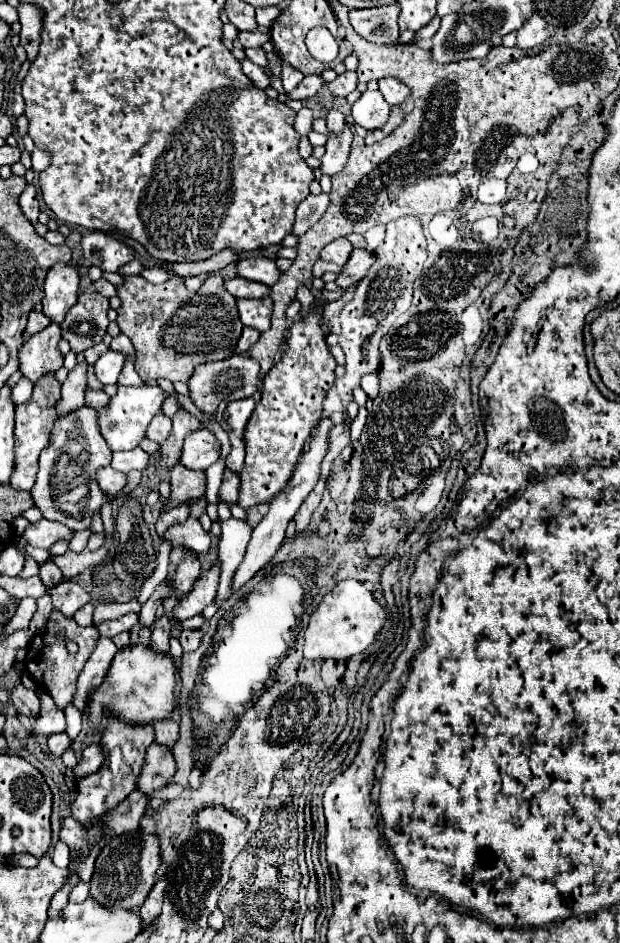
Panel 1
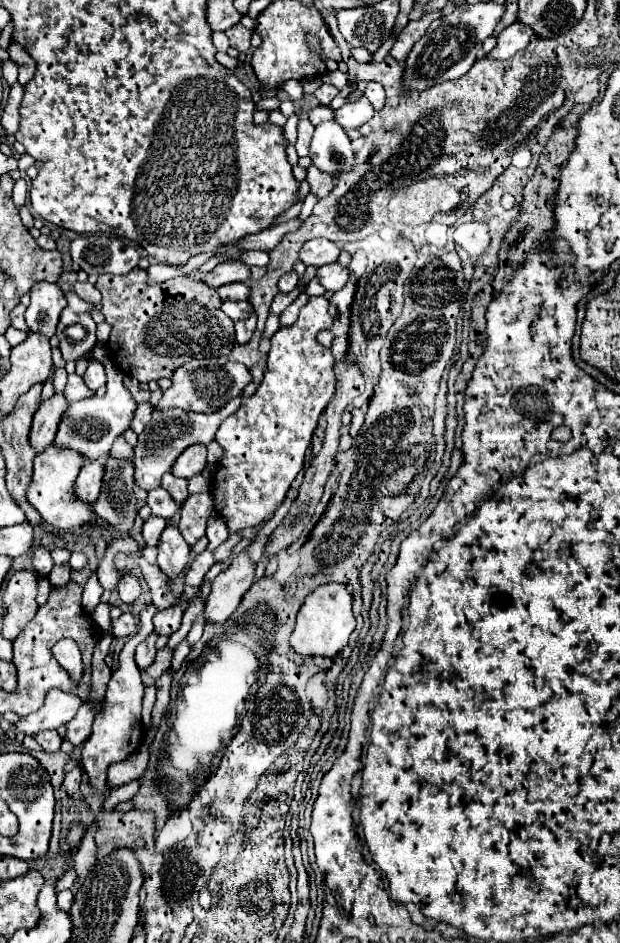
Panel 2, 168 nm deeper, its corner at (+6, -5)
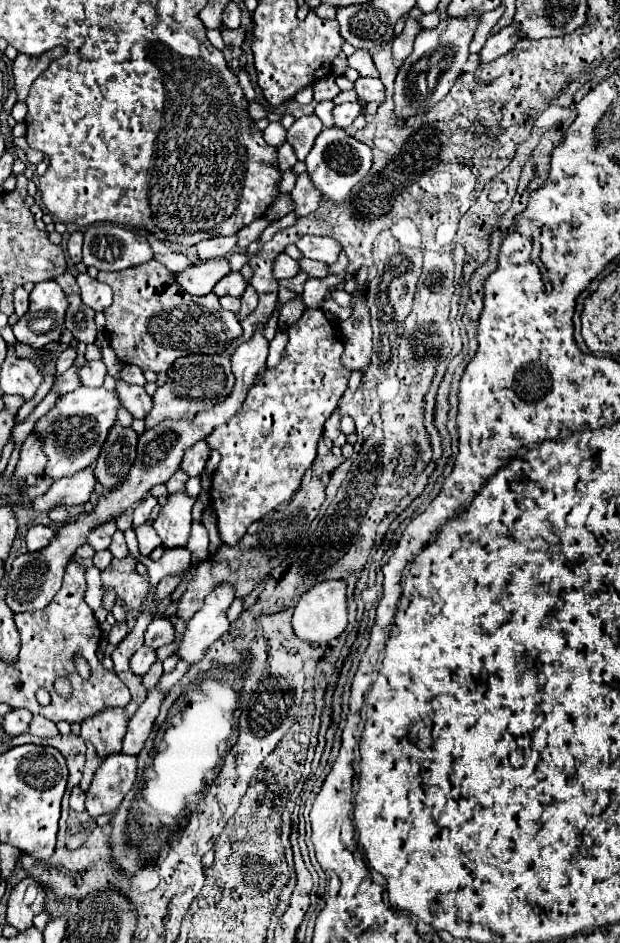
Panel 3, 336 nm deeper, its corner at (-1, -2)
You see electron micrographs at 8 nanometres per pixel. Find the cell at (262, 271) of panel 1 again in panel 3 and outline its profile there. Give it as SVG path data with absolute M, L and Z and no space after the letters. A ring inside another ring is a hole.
M215 258L209 262L197 264L193 268L187 268L185 272L179 272L177 282L181 284L181 288L185 292L195 294L195 296L205 296L215 288L219 278L225 278L225 274L229 274L229 272L231 272L229 260Z

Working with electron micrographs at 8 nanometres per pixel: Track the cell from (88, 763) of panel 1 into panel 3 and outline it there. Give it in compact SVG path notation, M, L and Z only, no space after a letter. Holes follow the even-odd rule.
M75 786L71 790L71 802L69 802L69 806L75 812L83 812L85 810L85 792L79 786Z

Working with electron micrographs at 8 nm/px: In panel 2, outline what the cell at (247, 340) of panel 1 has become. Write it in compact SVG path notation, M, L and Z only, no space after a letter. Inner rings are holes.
M252 313L246 321L236 321L234 327L236 327L236 339L238 339L238 343L246 343L252 337L254 329L256 329L256 315Z

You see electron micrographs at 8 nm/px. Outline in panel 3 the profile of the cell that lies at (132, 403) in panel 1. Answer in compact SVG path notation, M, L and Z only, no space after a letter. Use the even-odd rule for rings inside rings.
M81 386L75 392L59 396L57 404L33 428L33 432L37 432L45 442L45 454L49 458L45 474L53 480L59 480L87 466L93 466L95 458L99 458L111 426L117 422L119 408L121 400L117 398L115 390Z

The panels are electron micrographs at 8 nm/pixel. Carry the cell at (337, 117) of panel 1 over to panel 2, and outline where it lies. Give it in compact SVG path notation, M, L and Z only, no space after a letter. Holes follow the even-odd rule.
M326 121L316 127L308 157L312 165L332 177L352 171L356 159L348 135L336 121Z

